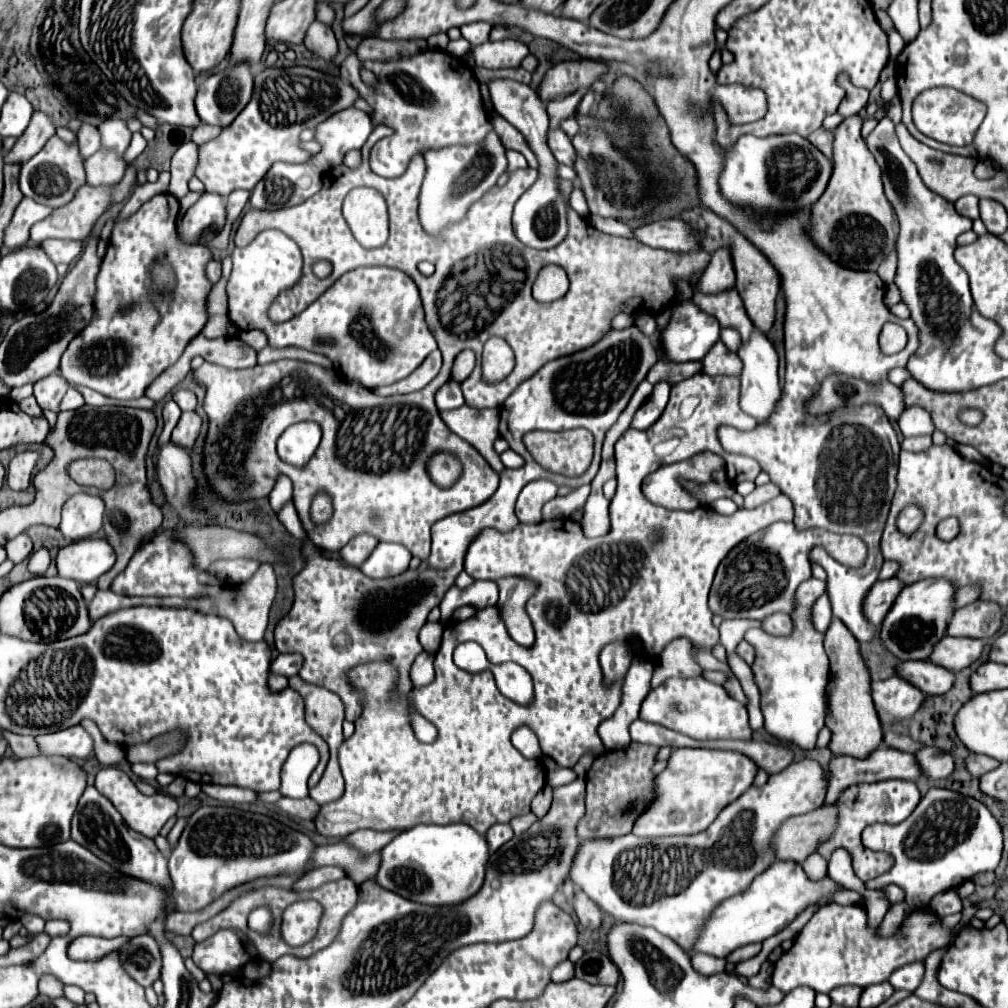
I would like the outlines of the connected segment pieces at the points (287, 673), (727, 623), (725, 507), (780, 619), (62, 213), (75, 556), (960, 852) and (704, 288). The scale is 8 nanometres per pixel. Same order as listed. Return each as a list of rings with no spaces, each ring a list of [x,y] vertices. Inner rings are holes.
[[[279,654],[275,658],[275,662],[271,664],[271,672],[281,674],[285,678],[291,678],[299,672],[301,666],[303,666],[303,658],[299,654]]]
[[[723,620],[721,622],[719,626],[721,644],[725,646],[727,654],[731,654],[737,648],[737,644],[743,640],[743,634],[753,626],[759,626],[759,622],[755,620]]]
[[[719,498],[711,504],[711,508],[717,512],[717,514],[733,514],[737,510],[737,504],[731,500],[731,498]]]
[[[787,614],[767,616],[761,624],[763,624],[763,630],[773,636],[789,636],[793,632],[793,620]]]
[[[81,186],[69,204],[57,208],[47,220],[31,228],[31,244],[39,246],[47,238],[85,240],[107,210],[107,204],[111,204],[109,186]]]
[[[101,536],[71,542],[57,554],[59,576],[83,584],[97,582],[97,578],[107,570],[111,570],[113,564],[115,564],[115,550]]]
[[[931,788],[925,796],[929,798],[921,798],[905,822],[877,823],[867,826],[861,835],[865,847],[887,852],[895,860],[889,872],[869,880],[865,886],[883,890],[889,884],[897,884],[905,890],[905,902],[911,908],[927,908],[935,894],[959,888],[979,872],[995,870],[1003,850],[1001,826],[983,802],[943,788]]]
[[[721,246],[713,252],[709,266],[705,268],[701,280],[699,280],[699,290],[701,292],[721,292],[725,288],[735,287],[735,271],[733,268],[733,258],[731,258],[731,248]]]

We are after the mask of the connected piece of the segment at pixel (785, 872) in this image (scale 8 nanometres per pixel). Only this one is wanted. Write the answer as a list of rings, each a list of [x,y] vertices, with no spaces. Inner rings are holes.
[[[775,860],[765,872],[761,872],[751,882],[751,886],[745,892],[723,900],[711,912],[711,916],[707,918],[707,922],[703,924],[703,928],[697,934],[693,952],[727,958],[739,946],[763,942],[765,938],[781,932],[809,904],[821,902],[829,892],[835,892],[835,890],[841,890],[841,886],[837,886],[833,880],[825,878],[821,882],[811,882],[799,864]]]

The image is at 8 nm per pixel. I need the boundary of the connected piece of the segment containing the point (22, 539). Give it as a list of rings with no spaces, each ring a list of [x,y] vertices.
[[[19,534],[19,536],[15,536],[13,540],[7,542],[5,550],[7,550],[7,558],[9,558],[9,560],[13,560],[13,562],[23,562],[23,560],[31,554],[33,542],[31,542],[31,538],[29,538],[27,534]]]

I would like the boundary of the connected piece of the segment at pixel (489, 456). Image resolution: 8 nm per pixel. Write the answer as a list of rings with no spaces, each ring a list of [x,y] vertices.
[[[467,404],[449,412],[441,412],[443,422],[449,426],[451,432],[455,432],[459,438],[467,440],[473,448],[483,454],[483,458],[491,464],[493,470],[501,472],[503,464],[499,456],[493,452],[493,442],[499,436],[497,424],[499,424],[499,410],[497,408],[471,408]]]

